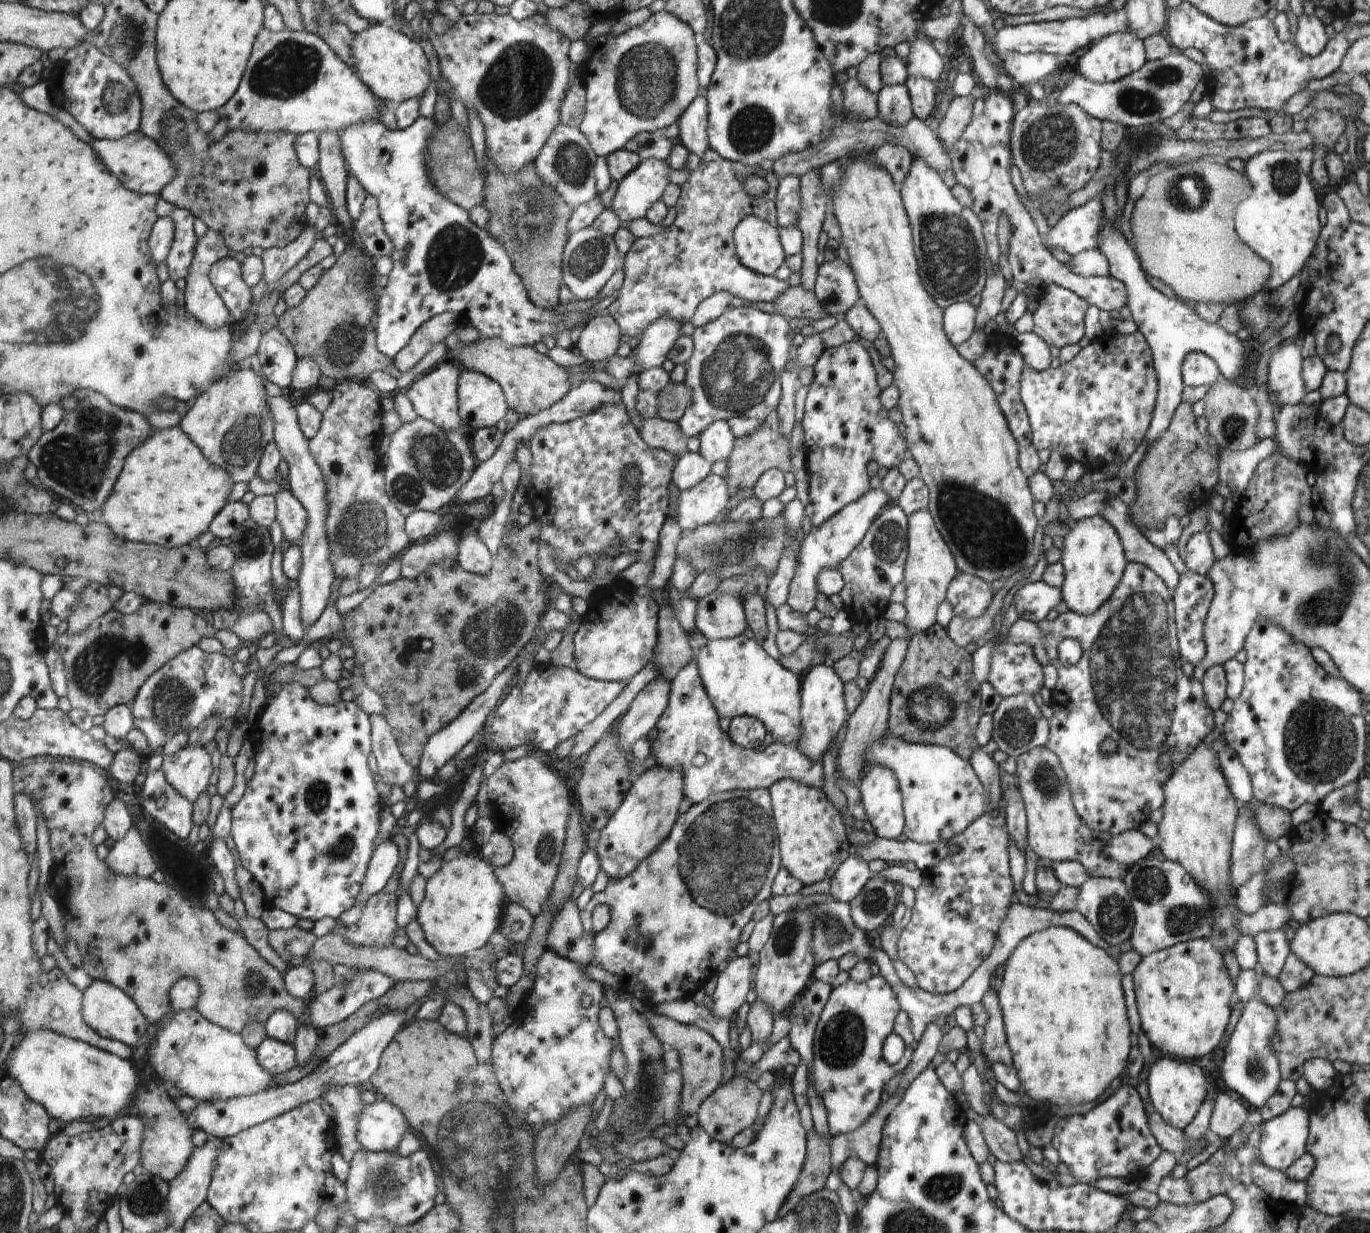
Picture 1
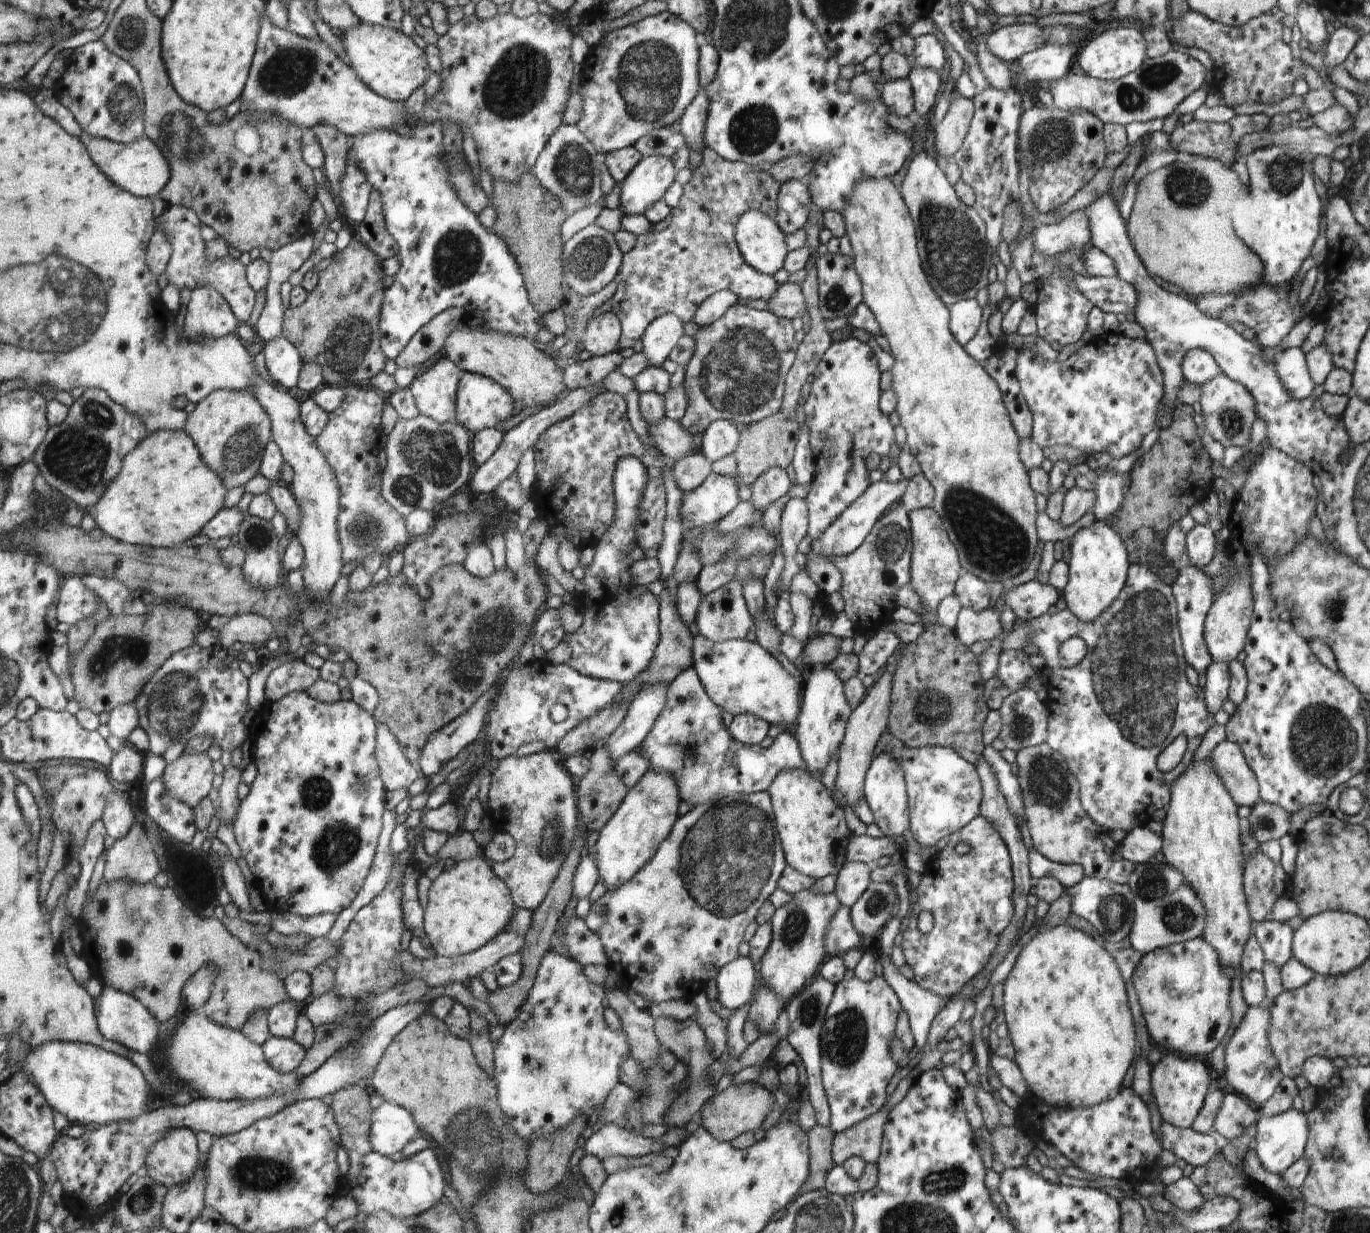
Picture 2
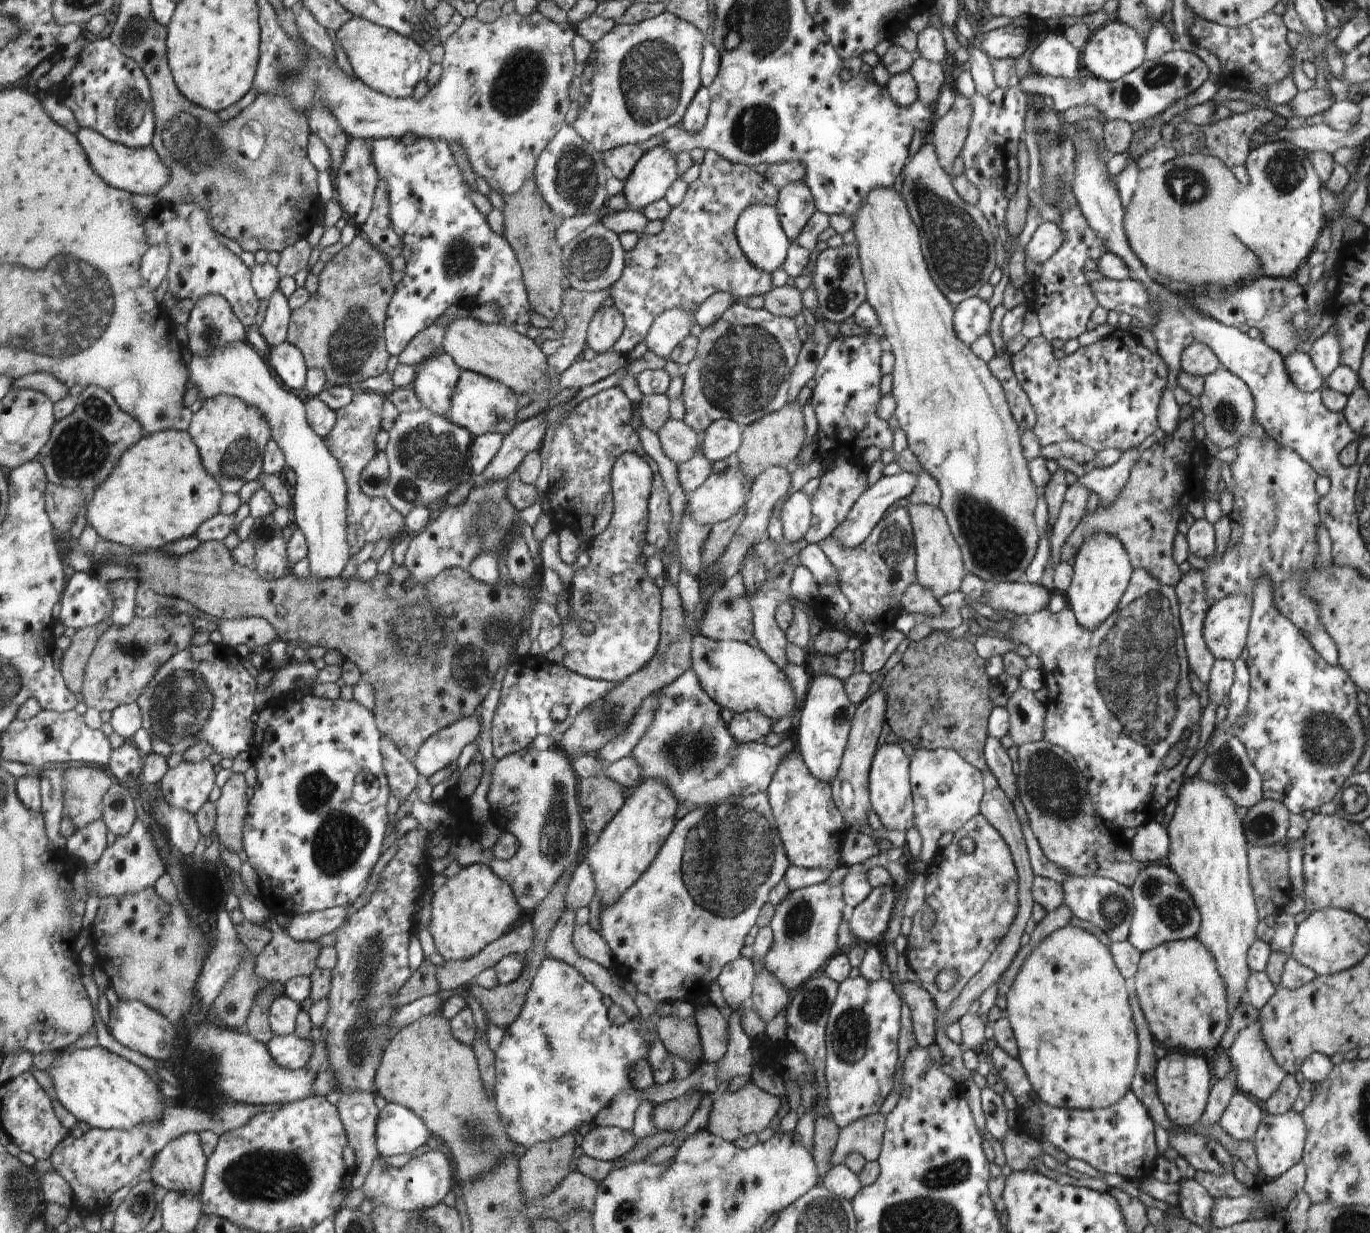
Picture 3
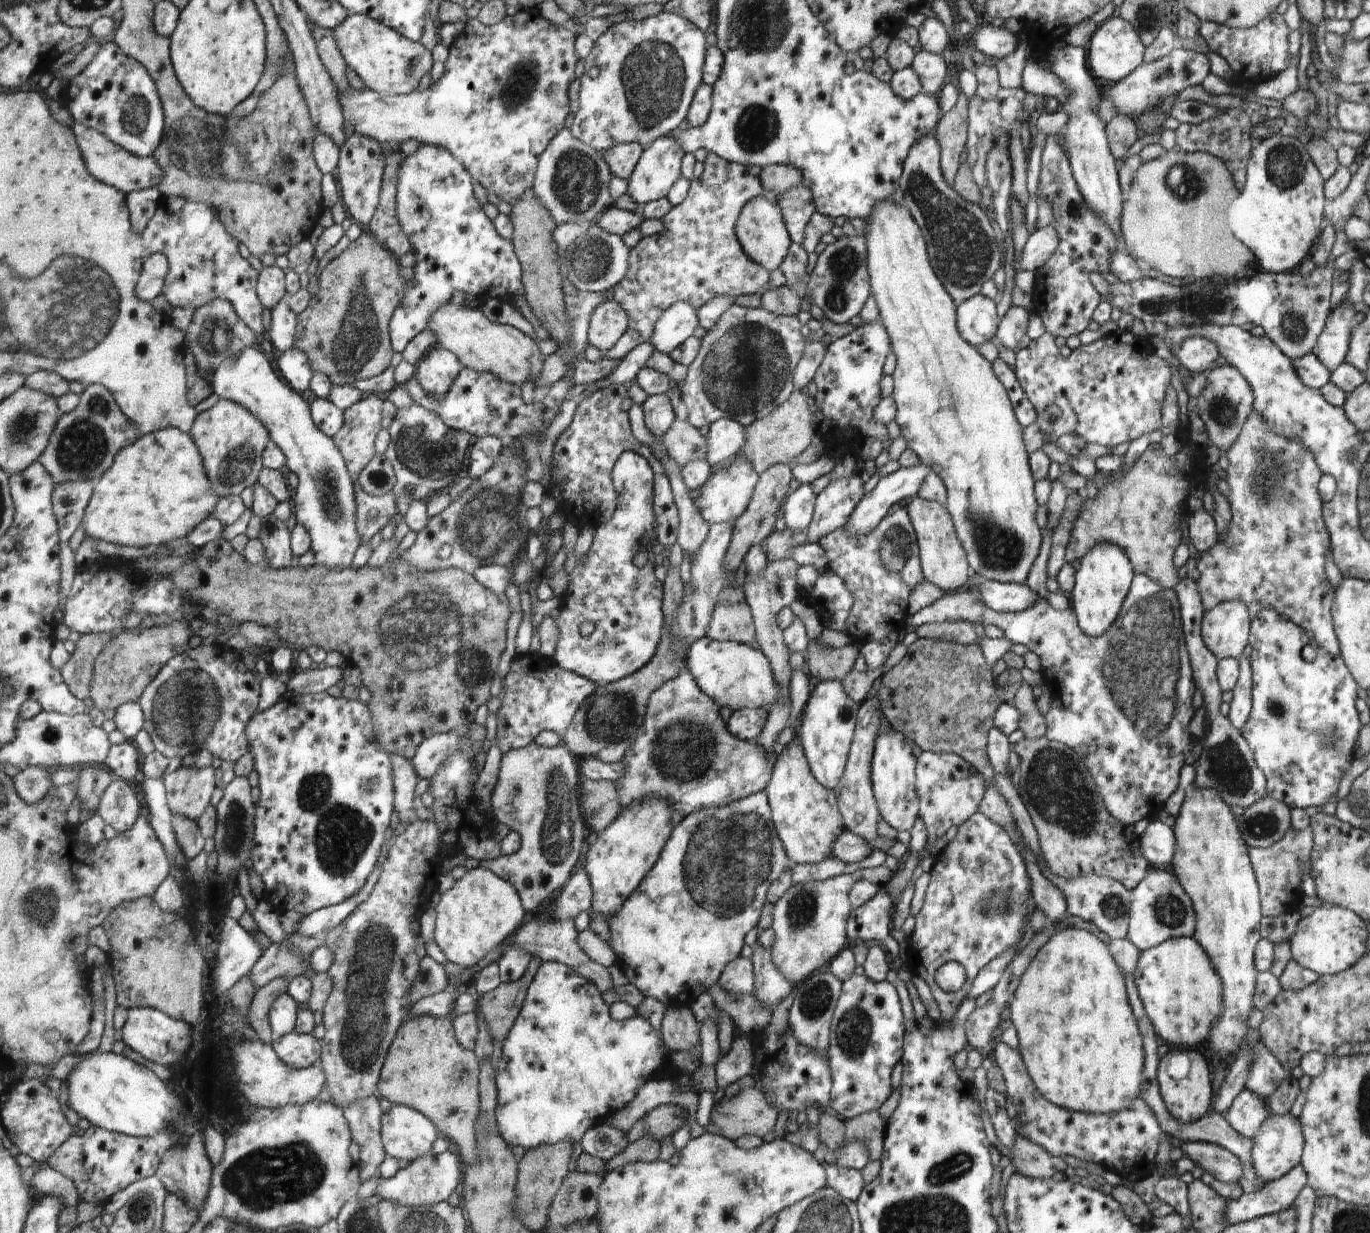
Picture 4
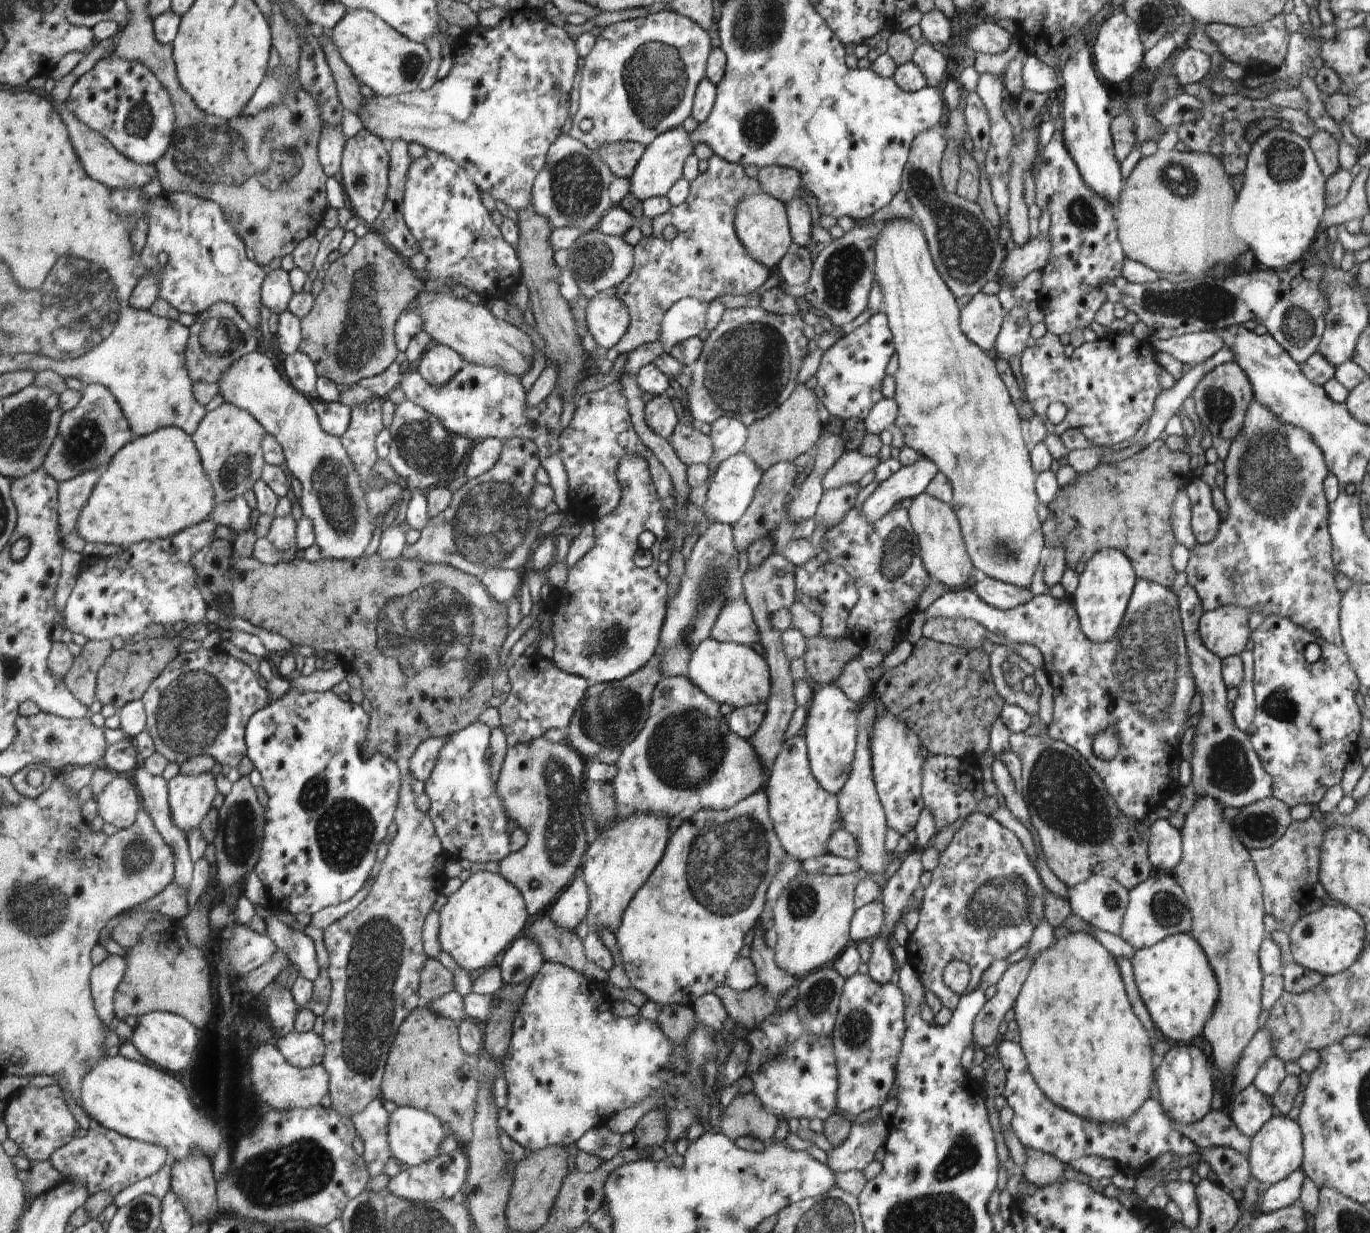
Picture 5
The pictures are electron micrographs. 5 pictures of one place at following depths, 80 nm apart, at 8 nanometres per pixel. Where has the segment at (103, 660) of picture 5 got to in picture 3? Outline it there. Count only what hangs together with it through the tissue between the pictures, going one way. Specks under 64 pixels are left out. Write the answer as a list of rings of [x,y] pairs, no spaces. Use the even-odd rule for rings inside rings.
[[[108,617],[98,626],[82,627],[72,637],[71,647],[65,651],[60,667],[69,683],[70,690],[81,692],[85,672],[92,653],[96,650],[100,637],[113,625]]]

